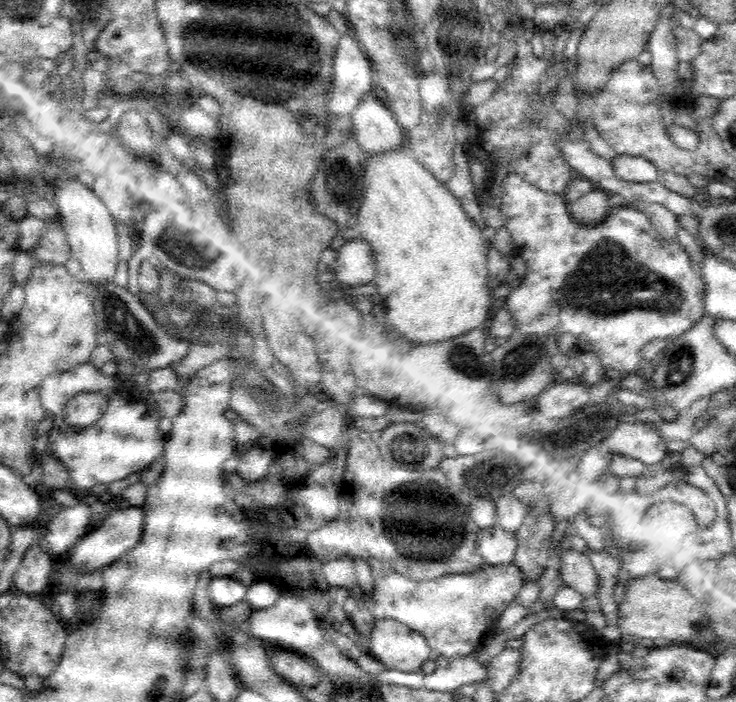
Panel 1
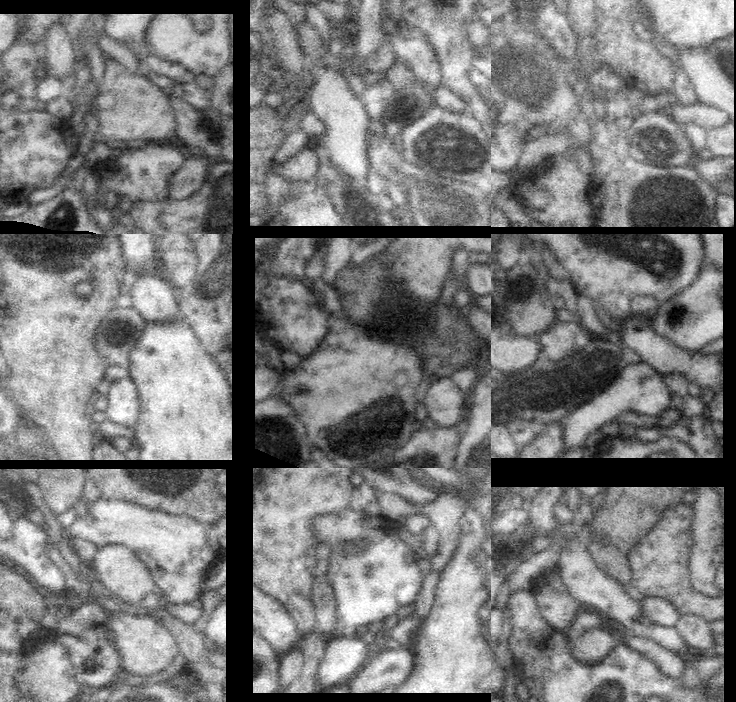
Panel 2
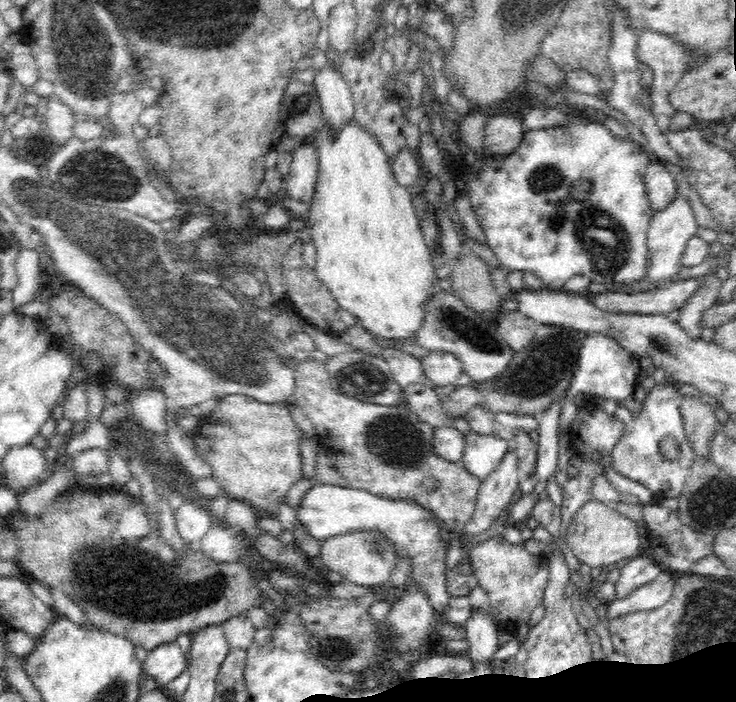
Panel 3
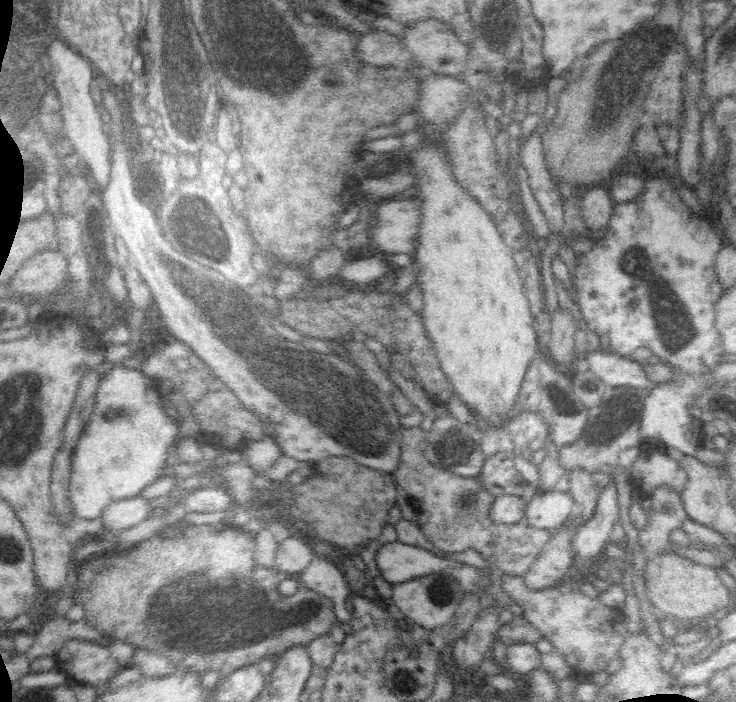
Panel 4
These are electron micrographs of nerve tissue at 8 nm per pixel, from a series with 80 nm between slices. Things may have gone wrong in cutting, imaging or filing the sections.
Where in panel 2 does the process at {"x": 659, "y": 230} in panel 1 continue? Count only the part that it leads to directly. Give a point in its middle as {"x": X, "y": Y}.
{"x": 669, "y": 664}

